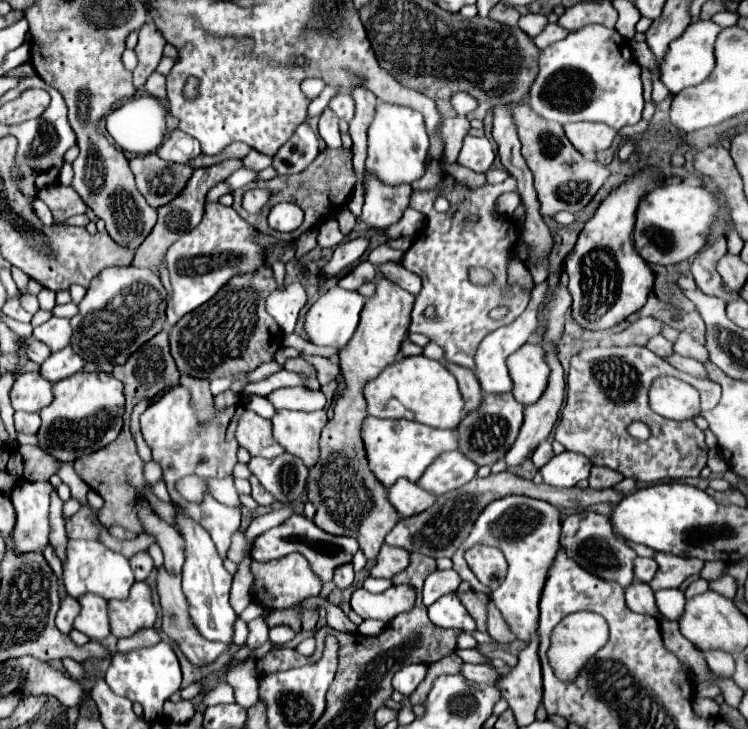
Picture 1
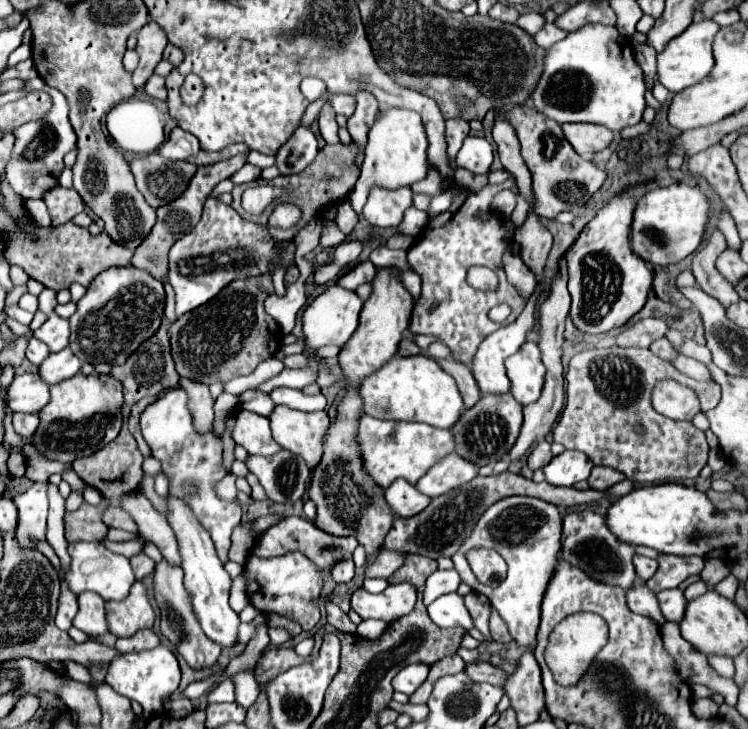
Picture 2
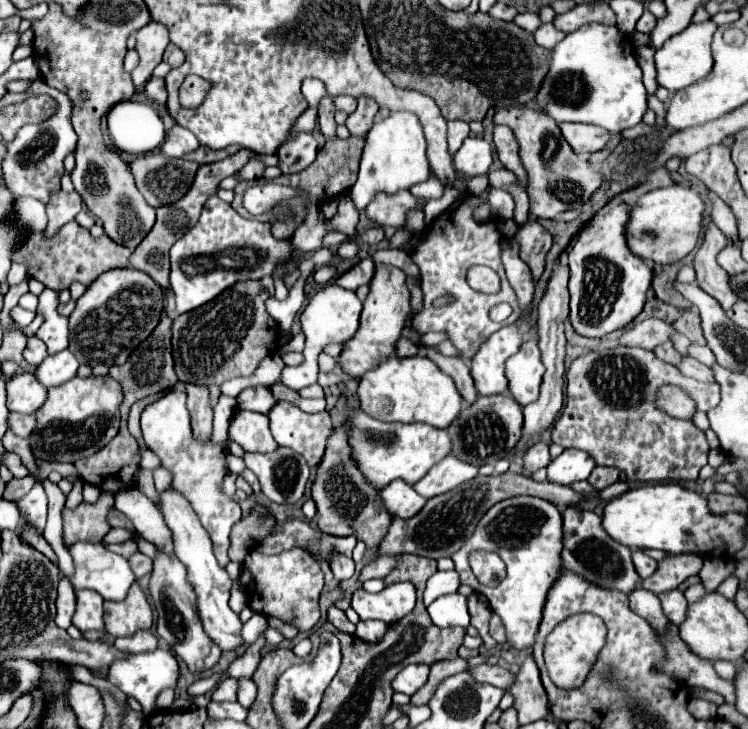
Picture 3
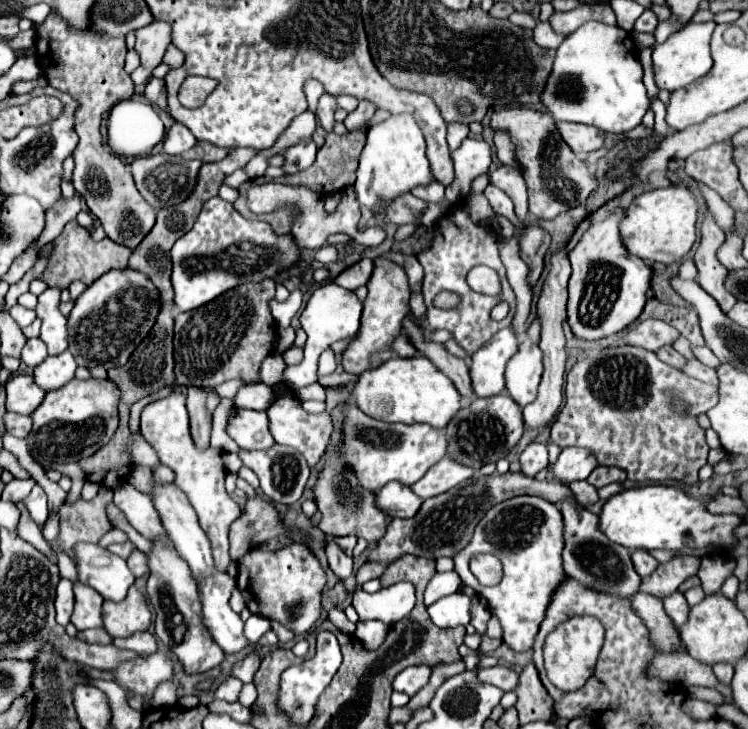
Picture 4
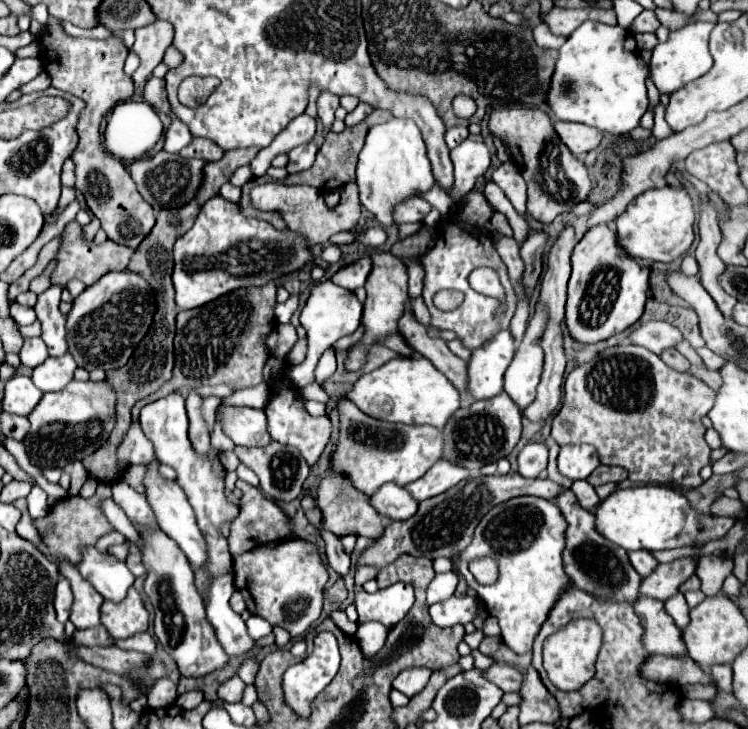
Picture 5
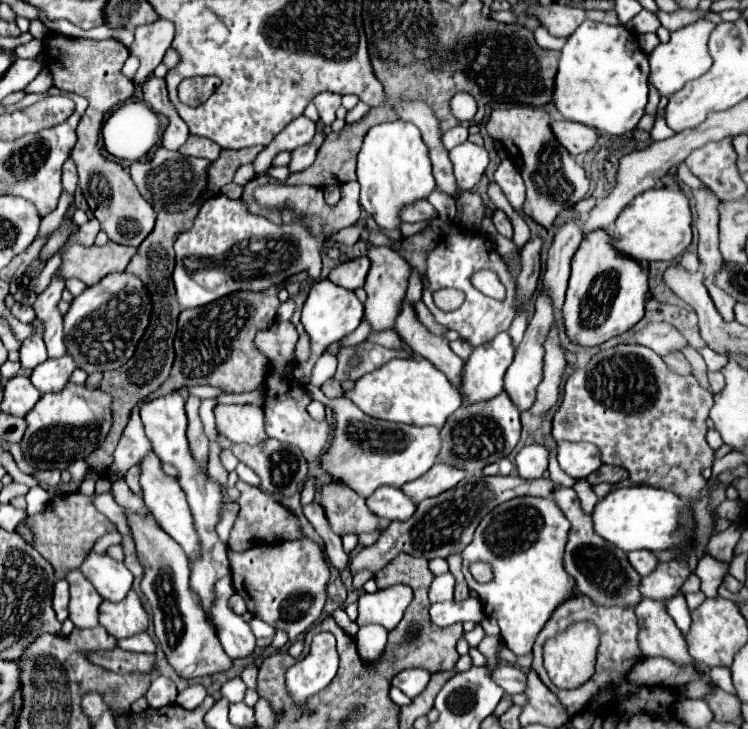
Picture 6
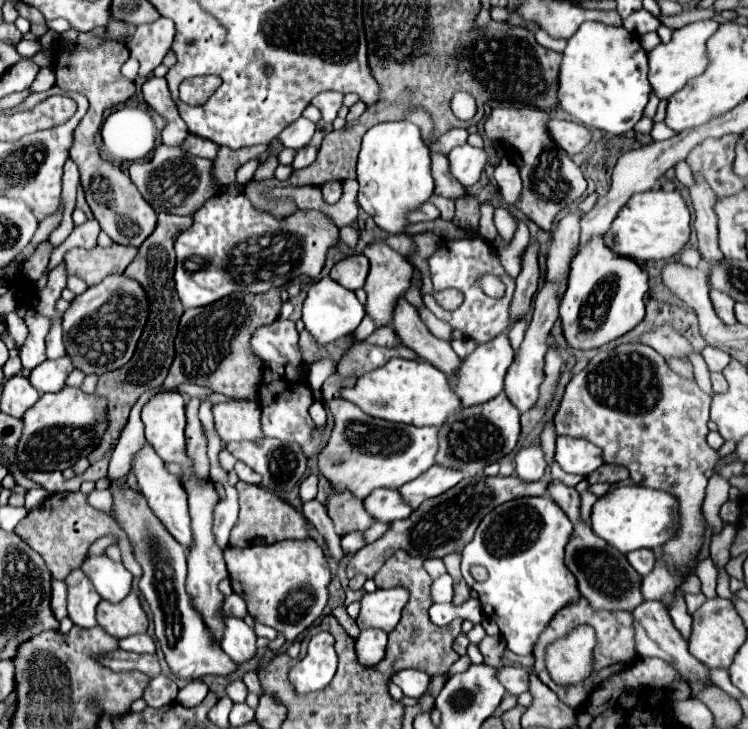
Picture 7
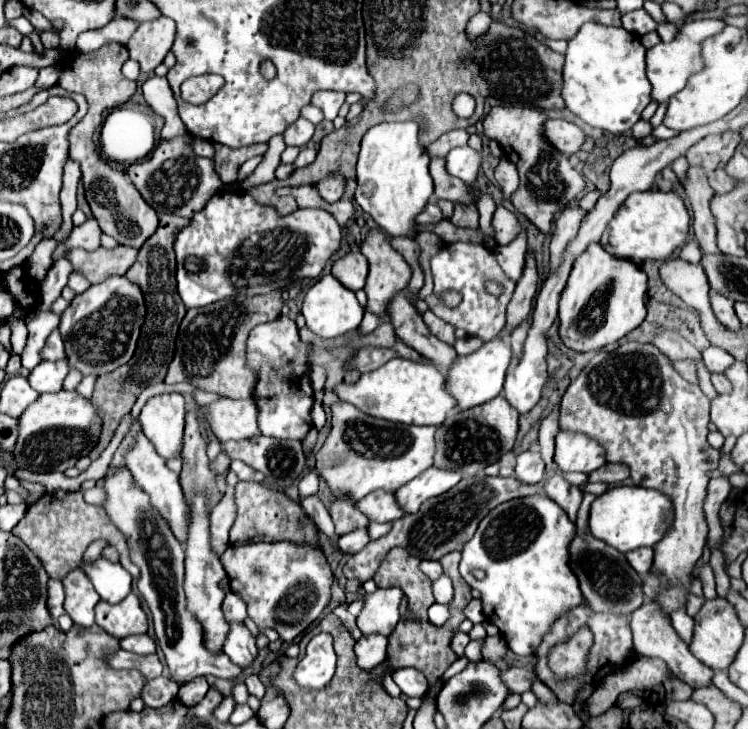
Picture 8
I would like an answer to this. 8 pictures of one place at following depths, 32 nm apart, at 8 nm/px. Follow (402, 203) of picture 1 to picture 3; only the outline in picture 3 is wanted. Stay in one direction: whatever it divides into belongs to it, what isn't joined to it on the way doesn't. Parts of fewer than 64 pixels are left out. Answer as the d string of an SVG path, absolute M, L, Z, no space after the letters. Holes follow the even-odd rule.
M400 190L394 194L376 192L364 212L372 224L400 228L406 220L406 212L416 206L416 198L410 194L410 190Z

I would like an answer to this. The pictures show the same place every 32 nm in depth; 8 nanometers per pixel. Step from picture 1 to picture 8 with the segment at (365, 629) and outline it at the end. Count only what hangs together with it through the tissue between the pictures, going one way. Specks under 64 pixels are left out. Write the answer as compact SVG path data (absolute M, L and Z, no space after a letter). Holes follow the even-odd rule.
M364 634L354 646L360 668L366 668L370 672L378 664L382 664L386 656L386 644L388 638L384 634Z

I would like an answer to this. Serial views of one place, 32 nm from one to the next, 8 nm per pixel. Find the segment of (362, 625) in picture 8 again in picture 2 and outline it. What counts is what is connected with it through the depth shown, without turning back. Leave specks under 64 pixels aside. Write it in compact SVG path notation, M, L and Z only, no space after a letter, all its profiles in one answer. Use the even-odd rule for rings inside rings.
M390 584L380 594L370 594L358 588L352 594L352 610L362 618L392 622L396 616L404 616L416 604L416 590L410 584Z

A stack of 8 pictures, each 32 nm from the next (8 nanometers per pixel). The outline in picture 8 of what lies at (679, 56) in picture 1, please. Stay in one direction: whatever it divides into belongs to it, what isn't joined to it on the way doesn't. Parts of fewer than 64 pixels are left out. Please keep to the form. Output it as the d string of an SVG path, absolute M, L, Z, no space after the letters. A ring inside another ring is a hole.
M718 18L712 20L694 20L694 22L686 22L684 26L680 26L676 38L668 44L660 42L654 48L650 48L646 52L646 64L648 64L648 80L652 84L652 98L658 102L666 102L670 96L674 96L676 92L680 92L688 78L696 72L700 72L704 68L704 60L702 60L702 42L710 36L714 36L716 32L720 32L724 28L724 22Z

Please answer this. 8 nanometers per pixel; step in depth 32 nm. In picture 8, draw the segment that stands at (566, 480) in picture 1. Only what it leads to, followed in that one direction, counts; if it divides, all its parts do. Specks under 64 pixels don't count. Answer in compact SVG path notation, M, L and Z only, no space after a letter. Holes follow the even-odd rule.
M560 432L556 436L554 462L564 472L584 472L590 474L606 464L604 448L588 436L572 436L570 432Z

